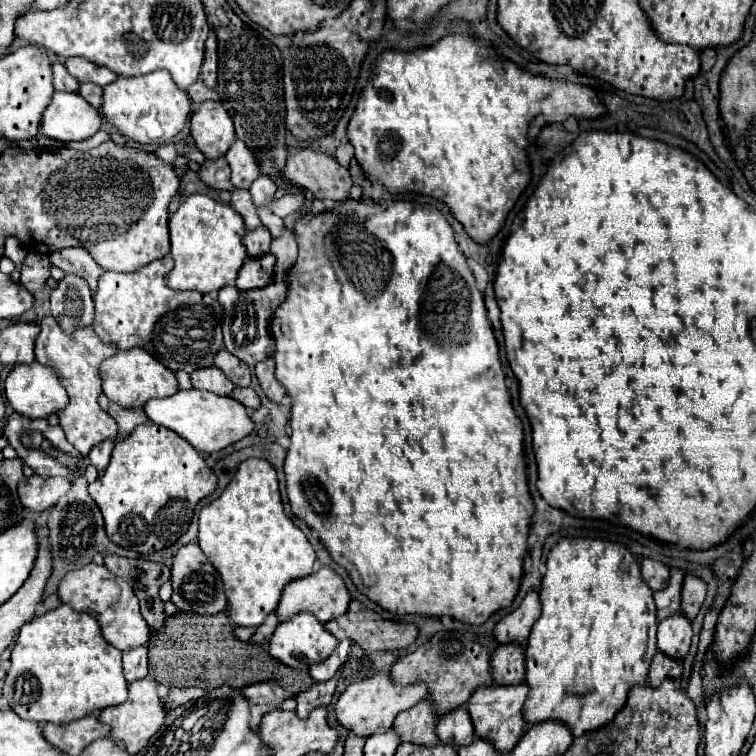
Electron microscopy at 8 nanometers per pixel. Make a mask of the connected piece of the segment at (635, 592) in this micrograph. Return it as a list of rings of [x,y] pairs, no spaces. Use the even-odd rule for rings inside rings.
[[[562,538],[552,552],[548,554],[548,572],[542,578],[542,588],[540,588],[540,618],[534,622],[530,638],[528,638],[528,646],[526,646],[526,686],[530,688],[528,698],[524,702],[524,718],[528,724],[538,724],[544,720],[558,720],[562,724],[566,724],[572,732],[574,738],[582,736],[584,732],[590,730],[598,730],[606,724],[610,724],[614,720],[614,716],[622,710],[622,706],[626,704],[628,692],[634,686],[644,686],[646,678],[648,678],[648,668],[652,662],[652,656],[658,652],[656,650],[656,606],[654,606],[654,598],[652,598],[652,590],[646,586],[646,582],[640,576],[640,566],[634,560],[634,556],[630,554],[628,548],[614,544],[614,542],[606,542],[606,540],[594,540],[594,538]]]

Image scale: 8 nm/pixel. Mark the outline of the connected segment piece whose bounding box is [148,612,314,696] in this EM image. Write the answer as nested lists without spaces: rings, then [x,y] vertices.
[[[176,612],[164,620],[164,626],[154,630],[148,642],[148,660],[150,660],[150,678],[168,688],[188,688],[200,686],[204,690],[214,690],[222,684],[244,688],[254,682],[278,682],[284,690],[290,690],[292,696],[306,692],[314,680],[308,672],[292,670],[278,660],[274,660],[262,646],[240,642],[232,634],[234,626],[226,612],[216,616],[196,616]]]

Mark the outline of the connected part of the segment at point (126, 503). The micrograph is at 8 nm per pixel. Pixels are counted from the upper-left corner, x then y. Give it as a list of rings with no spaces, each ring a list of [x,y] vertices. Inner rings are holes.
[[[156,424],[136,426],[126,440],[116,442],[106,472],[100,474],[98,480],[88,486],[90,496],[96,500],[104,516],[108,538],[118,546],[140,554],[158,552],[166,546],[172,546],[188,530],[196,504],[214,490],[216,490],[216,474],[206,466],[204,458],[176,432]]]

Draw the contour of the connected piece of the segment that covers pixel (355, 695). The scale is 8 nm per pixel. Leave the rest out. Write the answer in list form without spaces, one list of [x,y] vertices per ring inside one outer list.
[[[380,672],[368,680],[360,680],[350,684],[344,694],[338,698],[334,714],[340,726],[346,730],[354,732],[360,738],[368,738],[370,734],[382,734],[390,730],[396,714],[402,710],[408,710],[416,706],[420,700],[426,700],[428,690],[424,684],[414,684],[414,686],[396,686],[386,672]]]

